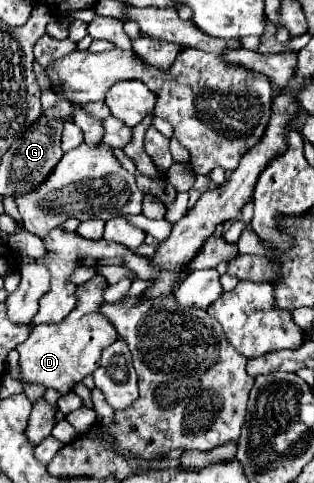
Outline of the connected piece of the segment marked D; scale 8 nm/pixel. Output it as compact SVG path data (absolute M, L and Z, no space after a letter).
M102 275L92 277L78 287L78 303L60 323L34 325L30 337L20 343L16 349L20 353L20 383L22 385L40 385L44 389L54 387L60 395L68 395L76 383L86 375L92 375L96 365L100 365L102 351L116 341L114 325L98 313L102 299L102 289L106 279Z

